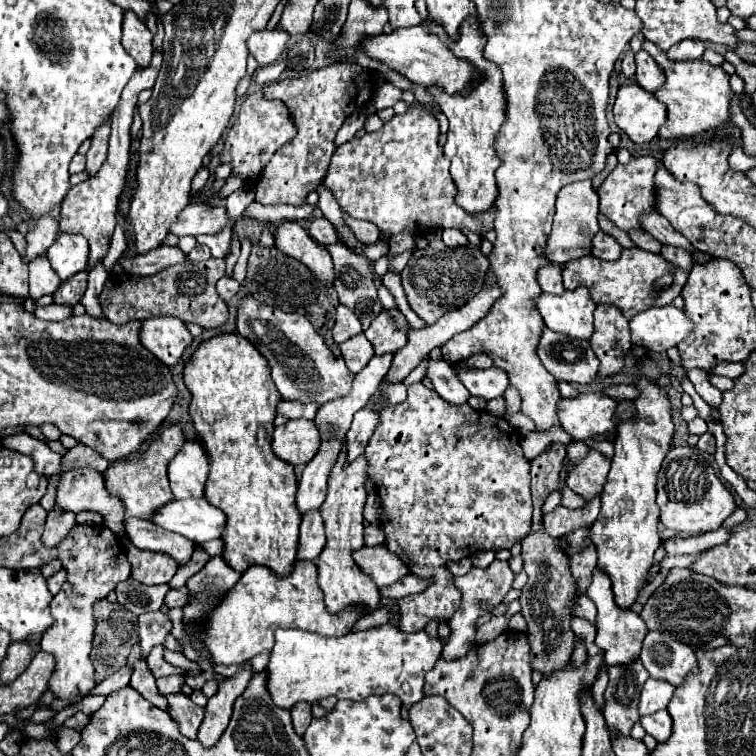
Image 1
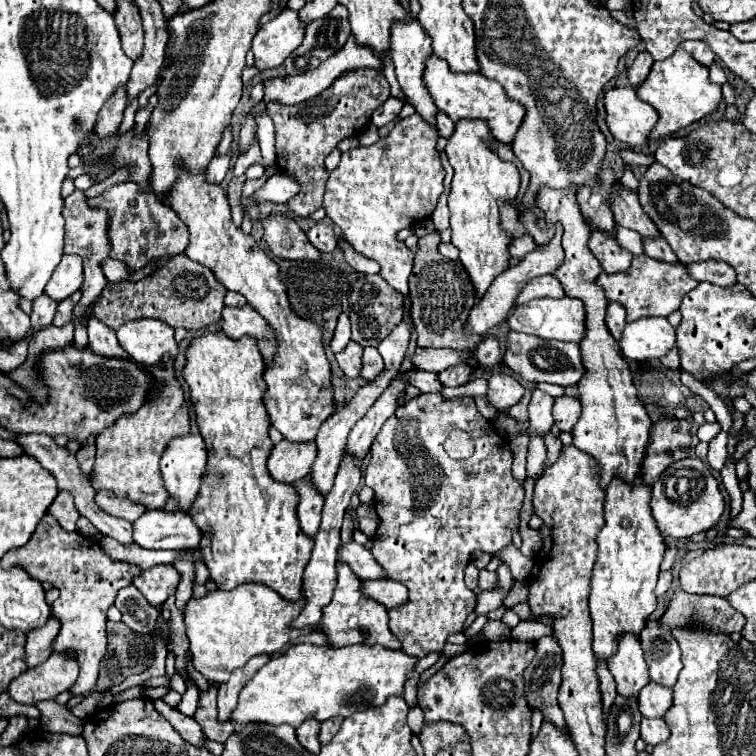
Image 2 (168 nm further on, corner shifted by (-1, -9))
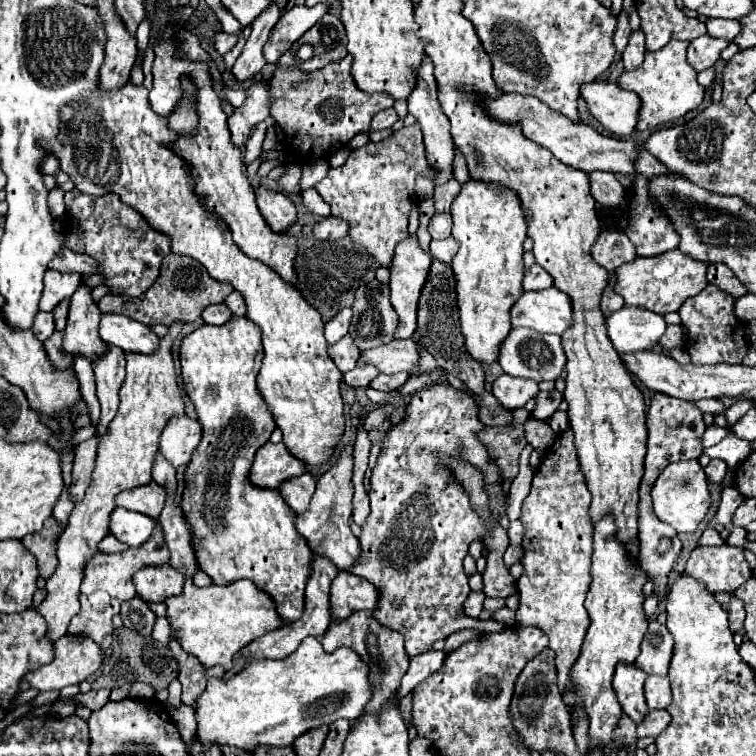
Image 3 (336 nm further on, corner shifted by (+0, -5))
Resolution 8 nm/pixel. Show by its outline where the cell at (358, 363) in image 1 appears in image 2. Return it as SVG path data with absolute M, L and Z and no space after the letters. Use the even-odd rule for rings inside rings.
M349 342L343 352L335 354L335 360L347 378L357 378L361 370L361 356L363 348L357 342Z

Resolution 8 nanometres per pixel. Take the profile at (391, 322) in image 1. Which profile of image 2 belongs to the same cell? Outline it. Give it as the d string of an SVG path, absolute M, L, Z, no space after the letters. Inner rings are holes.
M365 348L363 366L361 366L361 378L373 380L375 376L379 376L379 370L383 370L383 358L379 356L377 348Z

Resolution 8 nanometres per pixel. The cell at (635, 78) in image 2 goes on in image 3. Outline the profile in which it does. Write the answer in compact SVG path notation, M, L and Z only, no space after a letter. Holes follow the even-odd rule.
M632 32L630 36L630 42L622 54L622 62L624 62L624 68L626 70L636 70L642 66L644 62L644 54L646 54L646 46L644 46L644 36L642 32Z

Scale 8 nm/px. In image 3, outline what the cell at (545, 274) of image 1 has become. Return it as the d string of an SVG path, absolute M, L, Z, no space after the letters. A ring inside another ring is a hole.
M534 264L534 266L530 266L526 270L522 286L524 286L526 292L530 292L530 290L544 290L544 288L552 286L552 278L550 278L550 274L544 268L540 268L538 264Z

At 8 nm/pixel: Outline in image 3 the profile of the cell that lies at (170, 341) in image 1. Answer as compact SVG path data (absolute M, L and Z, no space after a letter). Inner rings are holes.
M104 314L98 334L104 342L124 348L124 352L150 354L158 348L160 342L158 334L150 326L118 314Z

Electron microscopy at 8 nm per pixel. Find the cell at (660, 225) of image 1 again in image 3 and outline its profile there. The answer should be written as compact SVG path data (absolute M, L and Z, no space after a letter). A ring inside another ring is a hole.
M592 172L590 174L590 192L598 204L608 206L608 208L622 206L626 200L624 186L618 182L616 174L612 174L612 172Z

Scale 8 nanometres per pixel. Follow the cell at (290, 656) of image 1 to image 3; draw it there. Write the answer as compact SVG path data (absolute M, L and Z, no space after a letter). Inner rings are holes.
M304 638L302 644L284 660L258 660L248 664L242 672L232 676L228 682L212 678L198 698L196 736L204 744L230 744L242 750L254 750L258 744L290 746L306 730L322 724L332 724L338 718L358 718L372 698L370 668L352 648L338 648L326 654L318 638Z

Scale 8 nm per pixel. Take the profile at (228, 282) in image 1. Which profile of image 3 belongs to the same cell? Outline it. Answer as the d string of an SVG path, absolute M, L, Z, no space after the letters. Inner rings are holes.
M232 292L226 300L224 300L224 304L234 312L234 316L244 316L246 314L246 306L244 306L244 298L242 298L242 294L240 292Z

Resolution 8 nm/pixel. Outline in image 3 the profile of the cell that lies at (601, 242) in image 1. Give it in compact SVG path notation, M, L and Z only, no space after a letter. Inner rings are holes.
M604 230L592 246L592 258L608 272L614 272L618 266L632 262L636 258L636 250L624 232Z

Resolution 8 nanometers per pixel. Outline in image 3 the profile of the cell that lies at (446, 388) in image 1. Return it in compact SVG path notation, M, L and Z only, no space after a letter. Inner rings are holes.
M400 372L400 374L380 374L380 376L376 376L376 380L374 380L374 384L370 386L370 388L376 388L376 390L396 390L396 388L400 388L406 380L410 378L410 374L406 374L406 372Z

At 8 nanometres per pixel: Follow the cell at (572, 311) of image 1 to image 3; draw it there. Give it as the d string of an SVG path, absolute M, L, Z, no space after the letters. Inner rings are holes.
M558 288L524 292L512 306L512 328L532 328L542 334L562 334L572 326L572 300Z

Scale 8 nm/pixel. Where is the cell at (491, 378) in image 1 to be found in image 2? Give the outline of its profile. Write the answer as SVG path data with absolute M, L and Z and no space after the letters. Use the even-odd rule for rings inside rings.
M495 374L489 378L489 404L493 404L497 410L509 410L523 398L525 388L507 374Z

